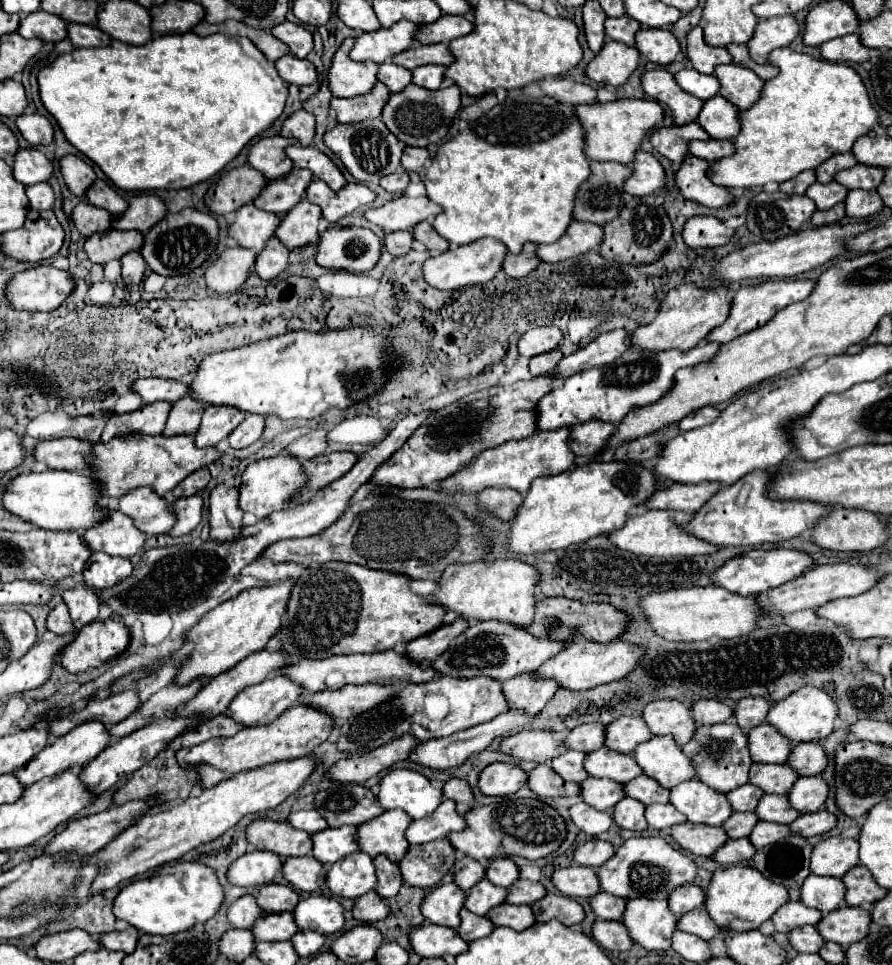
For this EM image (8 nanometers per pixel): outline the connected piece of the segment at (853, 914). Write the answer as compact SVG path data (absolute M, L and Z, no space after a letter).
M839 907L817 923L817 931L825 941L847 947L849 943L855 943L857 939L867 935L869 923L869 911L861 907Z

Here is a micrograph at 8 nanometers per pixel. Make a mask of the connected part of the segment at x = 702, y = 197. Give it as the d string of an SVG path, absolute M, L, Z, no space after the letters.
M685 155L681 167L675 171L675 183L681 195L689 201L697 201L707 207L723 207L731 203L731 195L727 189L709 183L705 171L709 163L697 159L693 155Z

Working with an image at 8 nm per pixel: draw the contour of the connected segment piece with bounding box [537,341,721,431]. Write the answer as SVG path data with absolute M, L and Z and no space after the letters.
M701 341L689 351L669 349L669 351L643 351L629 349L621 359L611 365L593 367L589 371L579 371L559 383L545 399L539 403L539 431L553 431L563 425L587 423L589 419L601 419L611 423L621 423L627 413L657 403L665 393L671 391L675 383L675 373L681 367L695 367L699 363L711 361L719 353L717 341Z

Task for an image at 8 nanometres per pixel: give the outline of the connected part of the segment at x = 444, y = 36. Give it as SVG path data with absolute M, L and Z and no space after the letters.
M443 15L433 23L419 25L415 31L415 43L429 45L429 43L449 43L457 37L463 37L471 31L471 21L457 17L457 15Z

